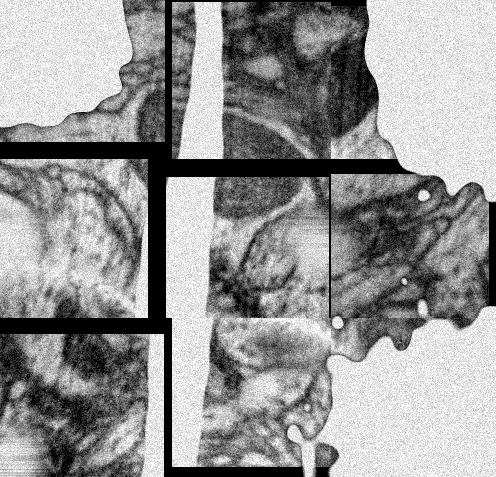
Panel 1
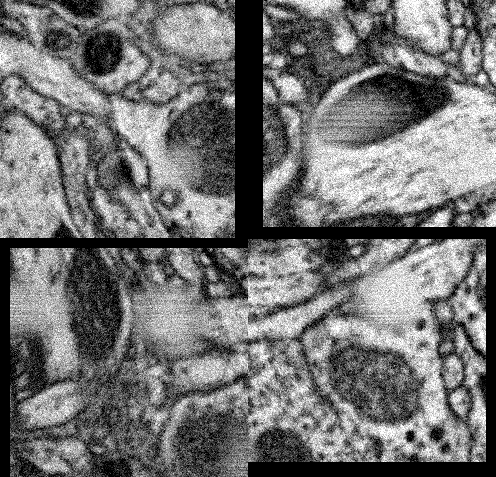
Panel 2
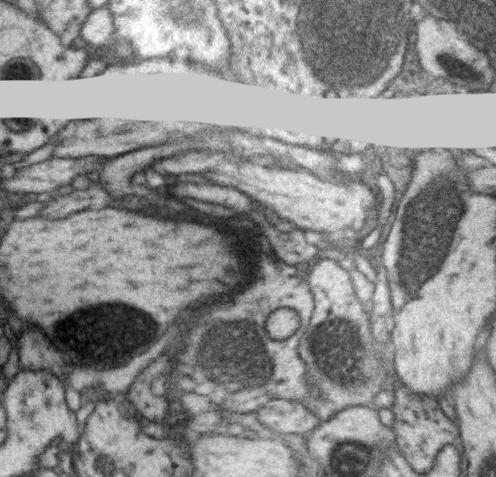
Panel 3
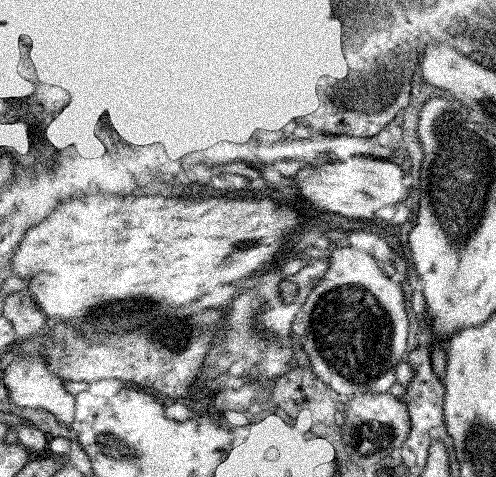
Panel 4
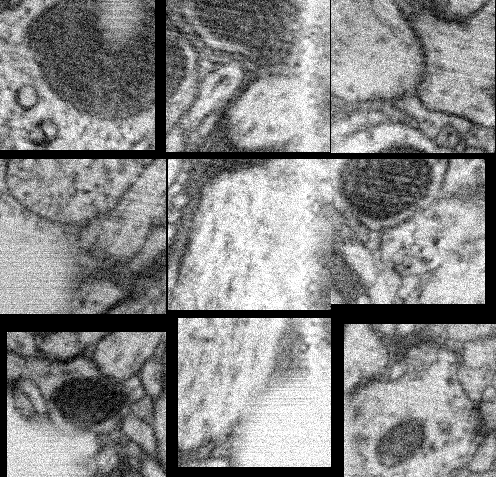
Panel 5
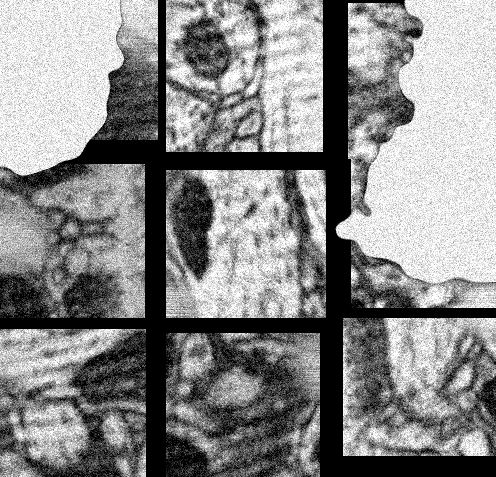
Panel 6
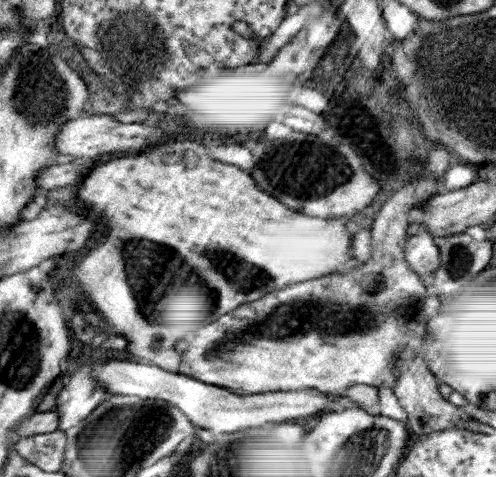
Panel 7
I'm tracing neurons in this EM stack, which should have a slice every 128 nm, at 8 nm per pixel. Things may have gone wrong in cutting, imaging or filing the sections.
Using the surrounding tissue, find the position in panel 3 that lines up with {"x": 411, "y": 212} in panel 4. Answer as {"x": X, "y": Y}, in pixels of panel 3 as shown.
{"x": 388, "y": 239}

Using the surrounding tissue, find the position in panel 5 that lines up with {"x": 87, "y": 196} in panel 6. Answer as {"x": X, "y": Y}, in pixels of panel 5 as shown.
{"x": 446, "y": 93}

